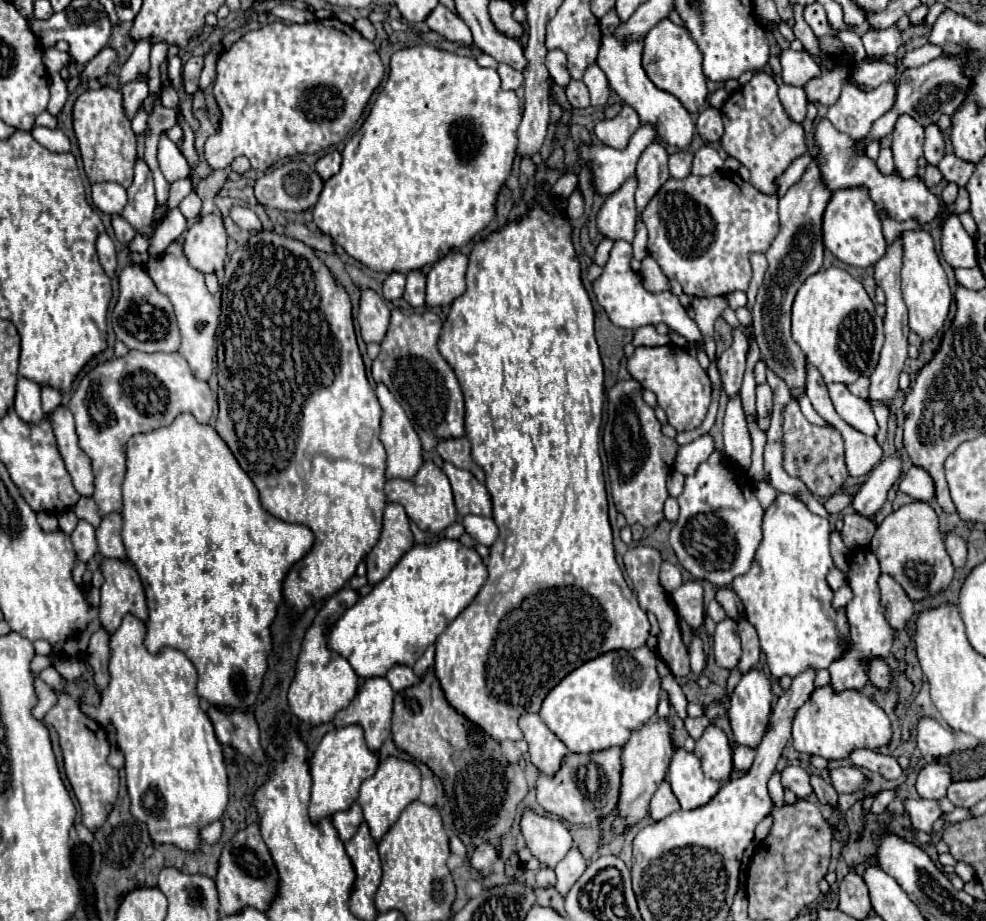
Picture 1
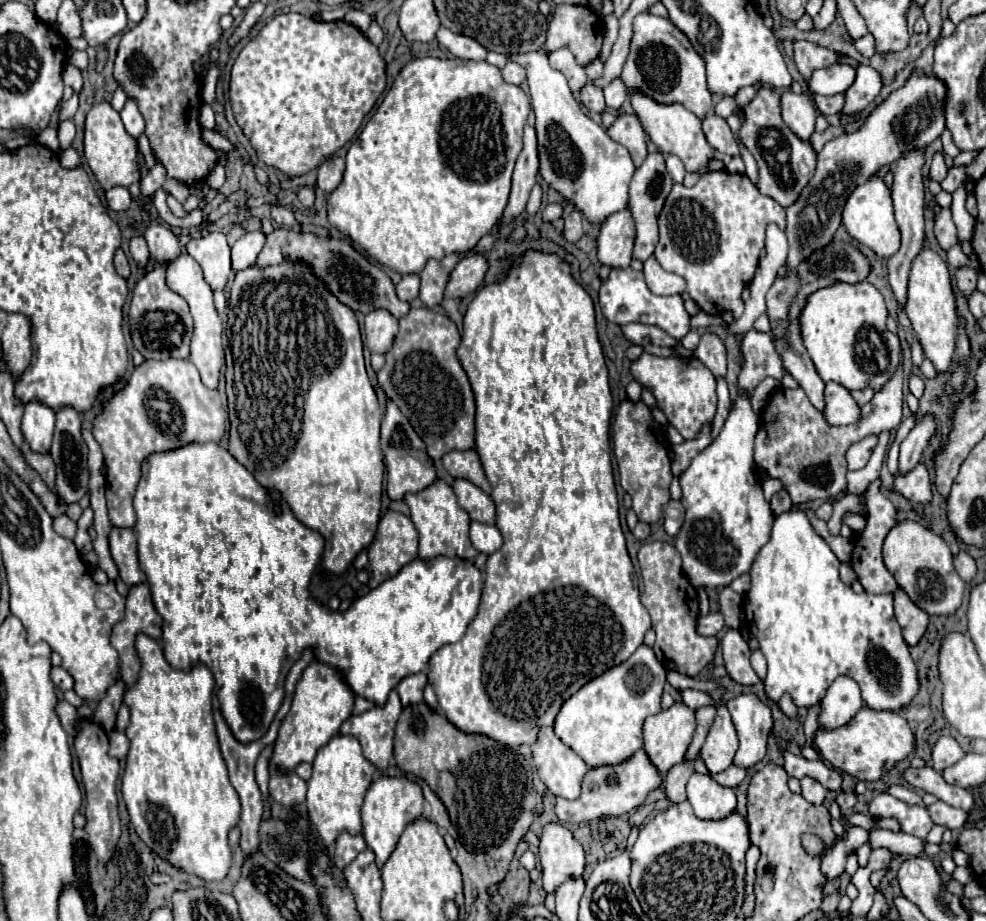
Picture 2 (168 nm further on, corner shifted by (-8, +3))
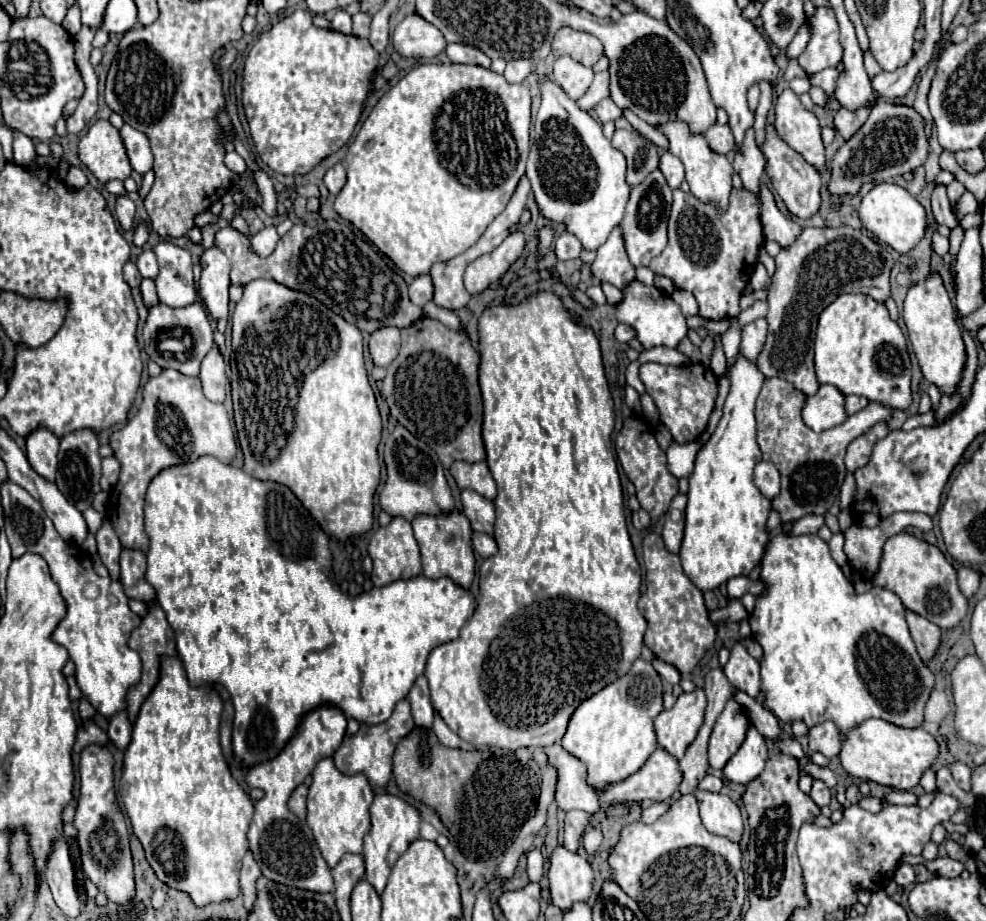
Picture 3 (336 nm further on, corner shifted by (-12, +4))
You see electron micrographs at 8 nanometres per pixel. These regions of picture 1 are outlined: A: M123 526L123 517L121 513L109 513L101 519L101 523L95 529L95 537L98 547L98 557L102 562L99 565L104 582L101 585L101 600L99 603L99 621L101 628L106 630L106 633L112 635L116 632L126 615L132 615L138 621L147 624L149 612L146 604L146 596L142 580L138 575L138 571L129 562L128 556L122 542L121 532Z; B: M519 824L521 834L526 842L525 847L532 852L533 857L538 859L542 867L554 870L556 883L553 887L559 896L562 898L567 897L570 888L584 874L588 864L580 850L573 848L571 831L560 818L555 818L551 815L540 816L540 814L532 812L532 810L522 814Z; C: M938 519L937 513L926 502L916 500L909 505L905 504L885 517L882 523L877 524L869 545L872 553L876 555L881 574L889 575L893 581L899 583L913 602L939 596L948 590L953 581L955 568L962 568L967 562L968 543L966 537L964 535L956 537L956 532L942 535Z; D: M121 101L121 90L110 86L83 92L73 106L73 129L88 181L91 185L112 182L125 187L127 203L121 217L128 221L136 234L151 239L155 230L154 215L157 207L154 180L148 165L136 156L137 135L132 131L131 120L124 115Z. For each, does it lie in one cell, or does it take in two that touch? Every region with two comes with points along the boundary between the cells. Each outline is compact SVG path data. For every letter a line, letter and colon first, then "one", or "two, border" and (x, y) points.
A: two, border (100, 559), (105, 557), (127, 560)
B: two, border (572, 847), (562, 859), (552, 869)
C: two, border (944, 535), (945, 550), (954, 568)
D: two, border (137, 158), (132, 168), (131, 183), (126, 188)

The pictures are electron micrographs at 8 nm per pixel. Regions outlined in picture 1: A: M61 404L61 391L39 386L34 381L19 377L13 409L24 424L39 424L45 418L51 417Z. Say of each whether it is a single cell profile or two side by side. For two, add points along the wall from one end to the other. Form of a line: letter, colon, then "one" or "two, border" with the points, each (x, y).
A: two, border (41, 386), (40, 404), (45, 417)

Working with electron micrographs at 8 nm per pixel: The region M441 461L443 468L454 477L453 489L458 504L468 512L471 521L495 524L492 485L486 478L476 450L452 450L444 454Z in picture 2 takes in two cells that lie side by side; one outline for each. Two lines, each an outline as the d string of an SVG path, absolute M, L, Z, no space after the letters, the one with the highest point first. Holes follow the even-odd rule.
M475 449L452 450L441 458L443 468L456 478L466 478L491 494L492 485L488 482L483 470L479 454Z
M456 478L453 489L458 504L468 512L471 521L495 524L496 506L491 494L484 492L482 488L466 478Z

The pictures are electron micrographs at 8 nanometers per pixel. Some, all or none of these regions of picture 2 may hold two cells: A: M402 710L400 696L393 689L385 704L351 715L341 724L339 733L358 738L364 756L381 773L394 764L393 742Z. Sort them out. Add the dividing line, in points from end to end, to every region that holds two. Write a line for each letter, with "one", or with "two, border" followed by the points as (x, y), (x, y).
A: one

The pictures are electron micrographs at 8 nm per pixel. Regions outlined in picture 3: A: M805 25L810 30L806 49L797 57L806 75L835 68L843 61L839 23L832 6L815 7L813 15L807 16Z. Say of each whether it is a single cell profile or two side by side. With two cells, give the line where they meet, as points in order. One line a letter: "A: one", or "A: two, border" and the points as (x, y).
A: one

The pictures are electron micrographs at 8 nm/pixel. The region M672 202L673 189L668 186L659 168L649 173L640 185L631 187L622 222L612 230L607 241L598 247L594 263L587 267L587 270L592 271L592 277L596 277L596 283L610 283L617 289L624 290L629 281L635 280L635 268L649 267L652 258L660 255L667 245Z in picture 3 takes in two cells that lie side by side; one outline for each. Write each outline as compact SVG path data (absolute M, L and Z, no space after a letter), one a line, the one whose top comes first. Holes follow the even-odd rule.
M659 168L649 173L640 185L631 187L630 198L619 226L628 259L634 268L649 267L652 258L656 258L664 251L668 239L667 226L672 202L673 189L668 186Z
M616 227L607 241L596 250L596 257L587 270L592 271L596 283L610 283L617 289L624 290L629 281L636 278L635 268L631 265L624 246L622 230Z

